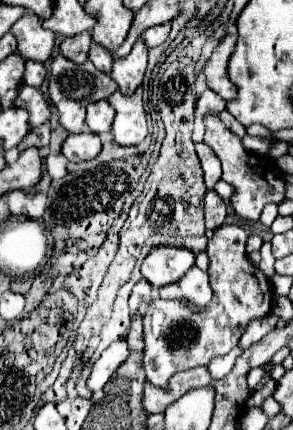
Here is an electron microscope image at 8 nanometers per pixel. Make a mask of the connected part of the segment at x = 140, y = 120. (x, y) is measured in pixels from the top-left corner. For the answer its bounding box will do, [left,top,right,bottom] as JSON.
[107,88,149,146]

